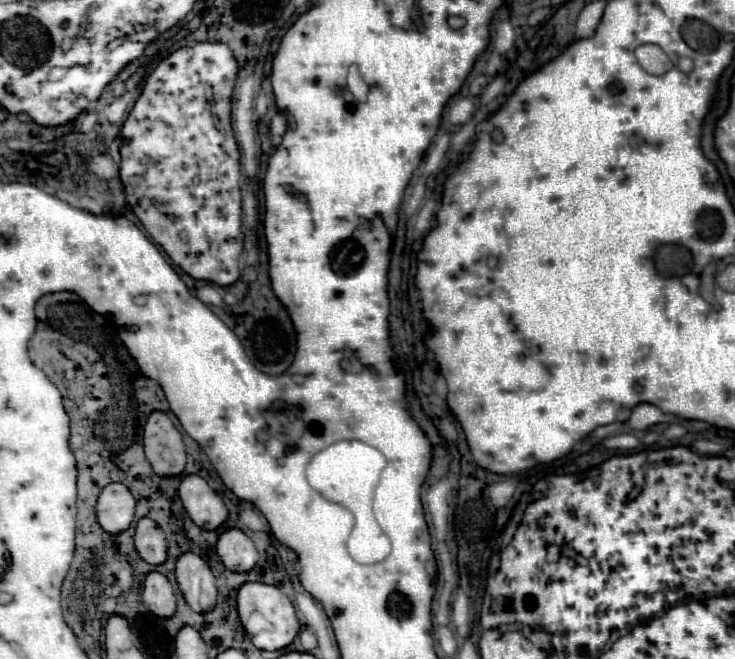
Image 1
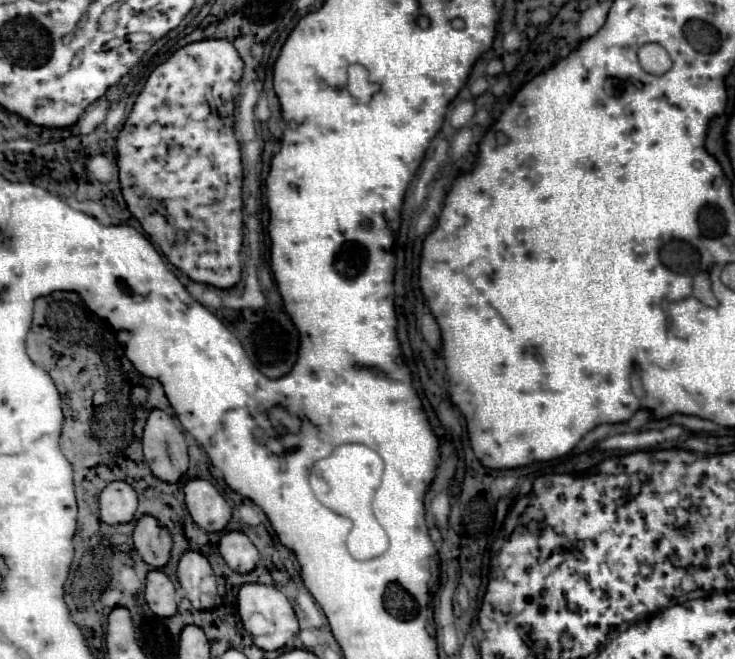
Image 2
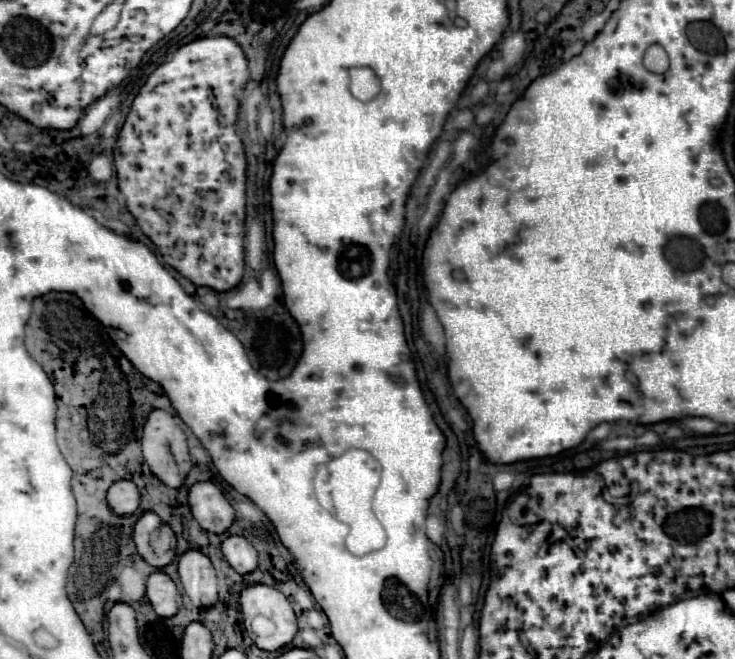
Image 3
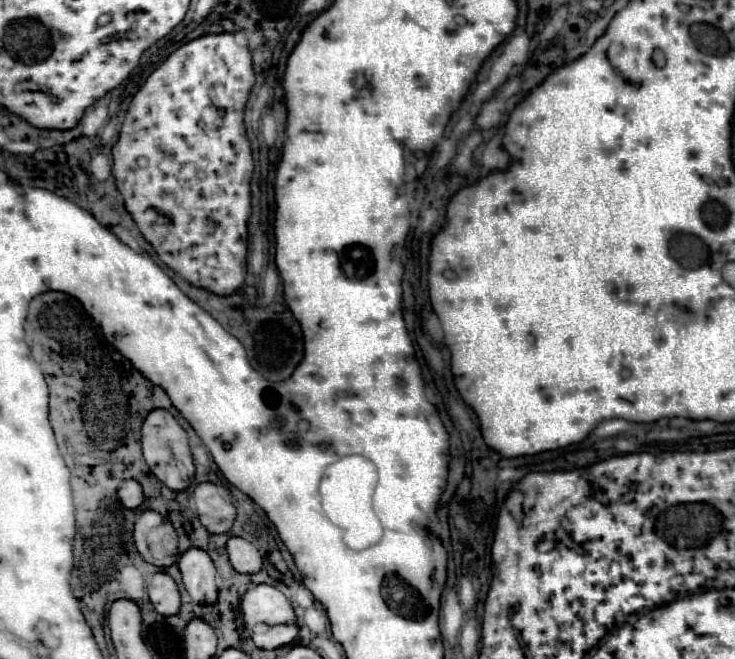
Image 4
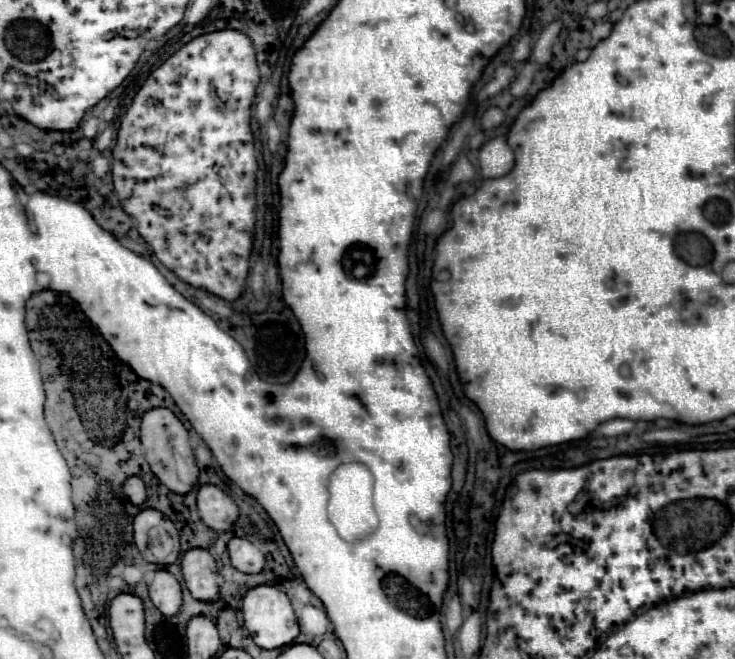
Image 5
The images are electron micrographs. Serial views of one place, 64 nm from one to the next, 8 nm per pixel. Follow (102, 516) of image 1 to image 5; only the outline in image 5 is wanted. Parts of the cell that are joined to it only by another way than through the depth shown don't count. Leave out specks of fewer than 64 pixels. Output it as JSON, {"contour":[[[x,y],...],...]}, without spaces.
{"contour":[[[130,476],[124,484],[124,492],[130,498],[130,502],[136,506],[146,500],[146,486],[144,486],[144,480],[140,476]]]}

